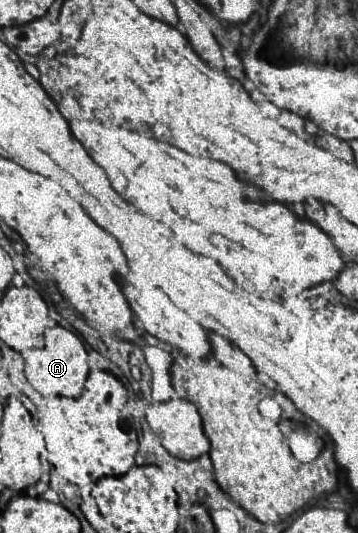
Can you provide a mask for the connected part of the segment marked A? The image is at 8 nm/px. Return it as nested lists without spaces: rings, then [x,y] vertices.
[[[49,327],[45,331],[45,347],[29,351],[25,359],[25,375],[27,381],[33,389],[37,389],[43,397],[47,395],[63,395],[63,397],[73,397],[81,395],[85,387],[85,379],[89,375],[89,365],[87,365],[87,351],[83,341],[69,329],[65,327]]]

